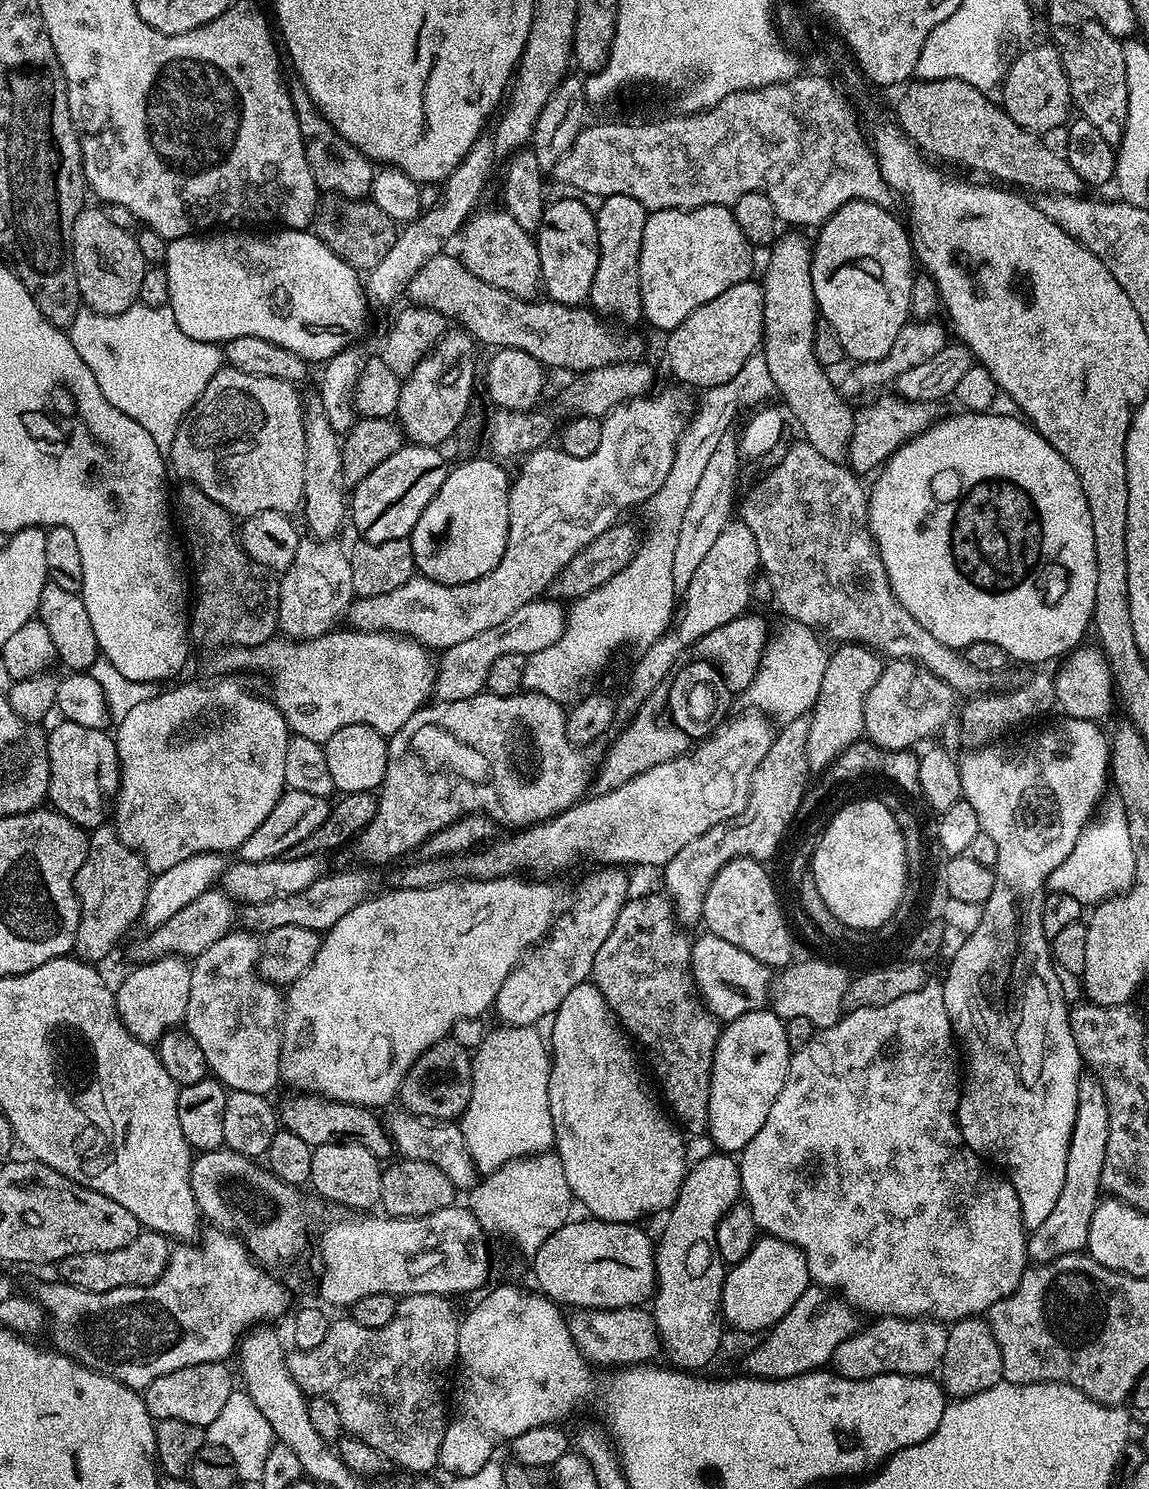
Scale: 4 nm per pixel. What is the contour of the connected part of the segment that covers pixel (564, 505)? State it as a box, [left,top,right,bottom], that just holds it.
[346,387,689,650]

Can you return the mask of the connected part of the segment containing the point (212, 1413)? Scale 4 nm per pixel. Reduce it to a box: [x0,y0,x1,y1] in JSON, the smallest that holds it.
[142,1362,234,1429]

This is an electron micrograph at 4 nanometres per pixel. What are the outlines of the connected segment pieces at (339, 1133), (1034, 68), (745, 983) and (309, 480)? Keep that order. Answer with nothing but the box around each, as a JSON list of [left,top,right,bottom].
[[278,1091,393,1162],[1002,43,1074,134],[692,934,774,1022],[302,394,346,540]]

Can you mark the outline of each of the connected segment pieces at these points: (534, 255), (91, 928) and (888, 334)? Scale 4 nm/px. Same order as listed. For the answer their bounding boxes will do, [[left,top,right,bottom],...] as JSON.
[[459,210,543,300],[75,822,150,962],[812,200,914,361]]

